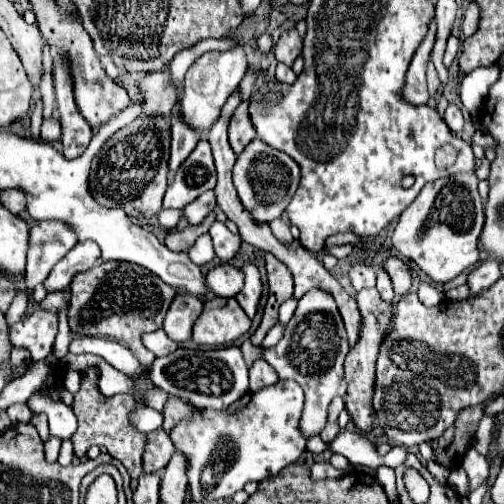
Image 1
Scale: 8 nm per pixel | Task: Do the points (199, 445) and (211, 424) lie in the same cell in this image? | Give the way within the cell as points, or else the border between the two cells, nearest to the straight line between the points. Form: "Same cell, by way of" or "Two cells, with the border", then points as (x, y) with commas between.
Same cell, by way of (207, 435)

